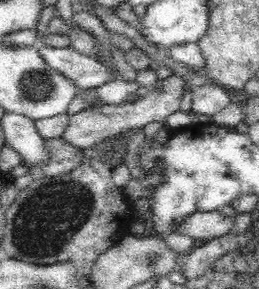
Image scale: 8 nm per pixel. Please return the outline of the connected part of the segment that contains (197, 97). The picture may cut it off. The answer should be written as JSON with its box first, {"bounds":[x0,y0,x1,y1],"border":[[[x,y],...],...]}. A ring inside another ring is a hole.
{"bounds":[191,83,229,120],"border":[[[210,83],[192,89],[191,112],[196,119],[206,120],[229,104],[229,94],[222,86]]]}

